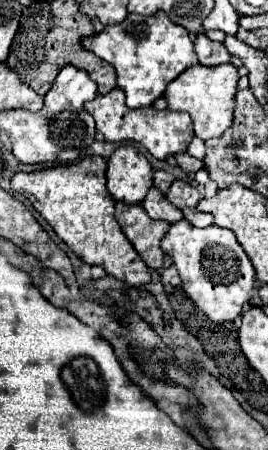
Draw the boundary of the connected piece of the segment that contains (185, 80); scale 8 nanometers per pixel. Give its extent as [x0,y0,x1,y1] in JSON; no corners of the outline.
[165,64,239,140]

